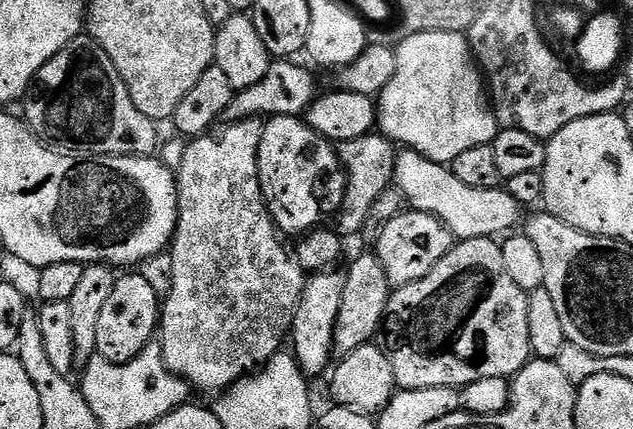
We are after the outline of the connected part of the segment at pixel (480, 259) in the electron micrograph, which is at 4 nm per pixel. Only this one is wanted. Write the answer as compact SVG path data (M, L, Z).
M463 238L460 239L423 280L415 280L415 284L398 286L389 295L389 303L385 309L385 318L381 322L379 331L379 345L381 351L391 360L391 368L395 372L395 380L402 390L418 390L419 388L443 388L444 386L455 386L464 388L470 386L475 380L491 380L492 378L512 379L531 360L533 349L531 348L531 331L527 328L527 300L529 295L519 284L511 280L507 272L501 242L492 238Z

